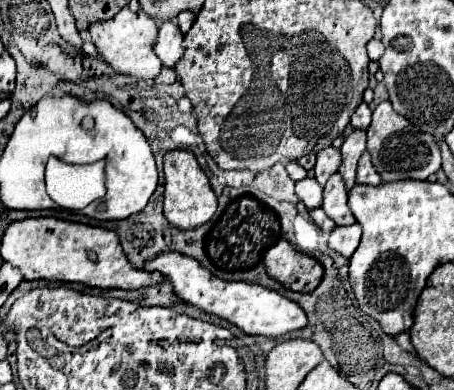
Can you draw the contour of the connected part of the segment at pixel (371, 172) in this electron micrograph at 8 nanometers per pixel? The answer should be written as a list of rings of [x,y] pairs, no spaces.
[[[367,152],[359,158],[357,182],[359,182],[359,184],[371,184],[371,186],[377,186],[377,184],[381,182],[379,174],[375,172],[375,168],[373,168],[373,164],[371,164],[371,156],[369,156]]]

